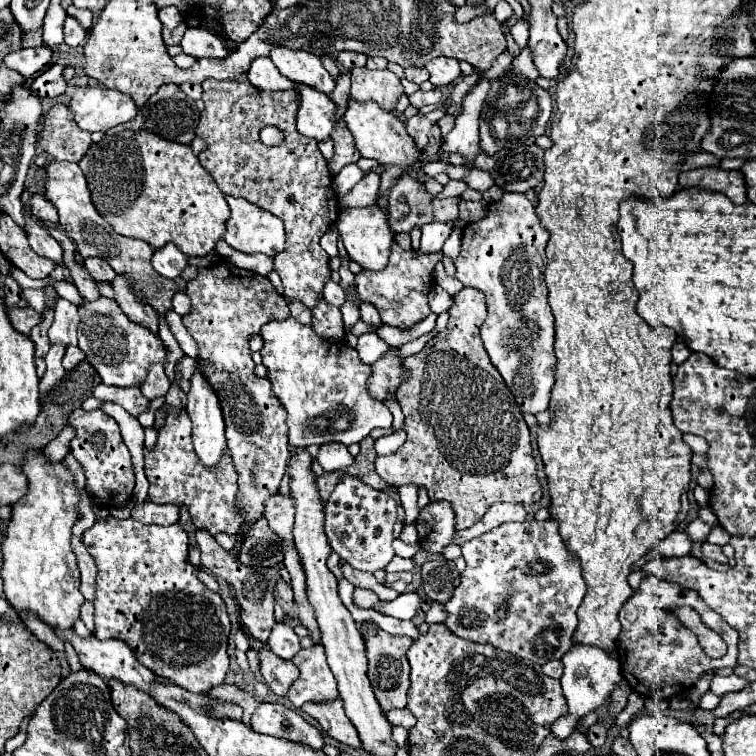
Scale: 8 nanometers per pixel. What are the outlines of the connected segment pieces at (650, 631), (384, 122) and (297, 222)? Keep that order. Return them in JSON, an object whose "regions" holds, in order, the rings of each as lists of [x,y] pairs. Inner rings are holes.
{"regions":[[[[646,575],[634,591],[634,595],[622,605],[618,619],[622,633],[618,637],[618,659],[622,665],[622,677],[628,681],[634,693],[650,699],[670,699],[678,693],[692,689],[704,675],[716,673],[720,667],[736,667],[738,657],[738,633],[706,603],[696,591],[690,591],[678,583],[662,581],[654,575]],[[690,605],[700,613],[704,625],[716,631],[728,645],[728,653],[722,659],[710,659],[698,643],[698,637],[686,629],[676,617],[674,609]]],[[[350,99],[348,105],[346,105],[346,111],[344,111],[342,119],[344,119],[346,127],[350,129],[350,133],[354,137],[354,143],[356,143],[356,147],[360,151],[360,155],[370,157],[370,159],[376,159],[384,167],[386,165],[400,165],[404,169],[404,173],[412,171],[414,165],[418,163],[420,151],[416,149],[412,137],[406,133],[404,123],[394,113],[384,111],[382,107],[378,107],[372,101],[360,103],[356,99]]],[[[246,75],[234,81],[206,79],[202,89],[204,113],[196,127],[196,135],[208,145],[198,155],[202,167],[224,193],[242,197],[284,221],[286,249],[274,257],[274,271],[282,279],[286,299],[298,299],[306,307],[314,307],[322,299],[324,283],[330,279],[328,255],[318,243],[338,219],[340,205],[318,143],[296,131],[298,101],[294,91],[260,93],[248,83]],[[266,125],[274,125],[284,133],[282,145],[266,147],[260,141],[260,131]]]]}

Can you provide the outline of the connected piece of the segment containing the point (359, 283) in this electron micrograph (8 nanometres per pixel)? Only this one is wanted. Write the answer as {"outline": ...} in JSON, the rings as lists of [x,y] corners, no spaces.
{"outline":[[[394,243],[390,261],[386,269],[374,273],[374,271],[360,271],[356,275],[356,289],[360,293],[360,301],[372,303],[378,313],[380,321],[390,327],[398,329],[410,329],[418,321],[426,319],[430,315],[428,307],[428,291],[432,287],[432,271],[434,265],[441,261],[442,252],[432,255],[418,255],[414,251],[404,251],[400,245]]]}

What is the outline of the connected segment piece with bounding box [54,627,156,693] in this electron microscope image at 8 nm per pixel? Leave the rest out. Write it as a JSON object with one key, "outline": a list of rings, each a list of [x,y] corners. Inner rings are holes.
{"outline":[[[72,627],[66,629],[66,631],[54,631],[54,633],[56,633],[62,641],[72,643],[72,647],[76,649],[76,653],[78,653],[78,657],[80,657],[80,663],[82,663],[84,667],[92,669],[92,671],[94,671],[96,675],[100,675],[102,679],[118,679],[118,681],[122,681],[122,683],[126,683],[126,685],[136,685],[138,689],[142,689],[142,691],[146,691],[146,693],[150,691],[150,687],[152,687],[156,675],[154,675],[150,669],[146,669],[144,665],[138,663],[136,655],[132,653],[130,647],[126,647],[124,641],[118,641],[118,639],[100,641],[100,639],[96,639],[94,635],[92,635],[92,637],[80,637],[80,635],[76,635],[76,631],[74,631]]]}

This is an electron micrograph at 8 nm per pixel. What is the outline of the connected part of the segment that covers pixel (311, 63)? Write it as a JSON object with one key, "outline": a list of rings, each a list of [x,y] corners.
{"outline":[[[274,47],[270,53],[272,63],[276,69],[294,83],[304,83],[308,87],[314,87],[326,95],[330,95],[336,87],[336,81],[330,77],[330,73],[322,67],[320,59],[306,51],[292,51],[284,47]]]}

